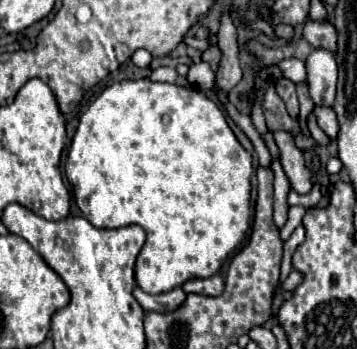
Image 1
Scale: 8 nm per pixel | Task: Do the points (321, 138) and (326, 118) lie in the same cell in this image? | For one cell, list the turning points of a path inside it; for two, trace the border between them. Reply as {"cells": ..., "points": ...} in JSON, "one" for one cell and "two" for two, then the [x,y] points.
{"cells":"two","points":[[312,114],[316,116],[320,129],[325,131],[326,135],[333,140]]}

